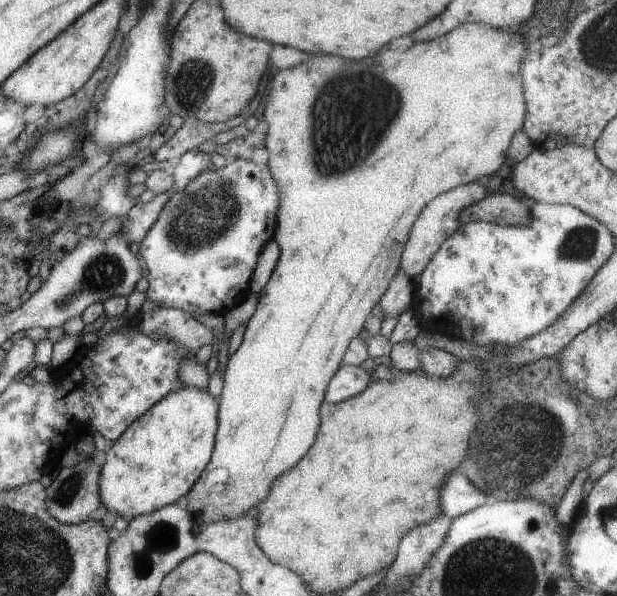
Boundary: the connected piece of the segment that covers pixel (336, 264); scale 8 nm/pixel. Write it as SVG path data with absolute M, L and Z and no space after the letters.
M471 22L471 24L461 24L453 32L439 36L431 42L417 42L405 52L379 50L375 56L363 58L359 62L321 54L321 56L311 56L311 60L303 62L301 66L279 70L275 74L264 115L269 124L266 133L268 165L282 200L277 212L277 230L274 234L275 242L281 246L281 256L273 276L258 294L257 308L247 321L241 345L228 360L224 372L224 387L219 400L218 429L211 460L201 478L181 502L185 510L189 510L189 514L192 514L193 522L197 526L219 522L219 520L247 517L250 509L255 508L259 502L267 498L271 490L271 482L279 474L295 466L307 454L319 430L319 406L324 401L323 394L326 392L327 384L343 365L343 355L349 344L354 338L365 336L363 327L365 321L375 304L379 303L383 294L387 292L389 283L395 278L410 230L421 211L430 200L441 193L479 180L483 176L490 176L501 168L503 162L506 162L511 138L516 132L522 130L527 114L523 78L519 74L519 68L532 46L527 46L525 40L519 38L517 34L519 32L505 32L501 28L485 26L483 22Z

